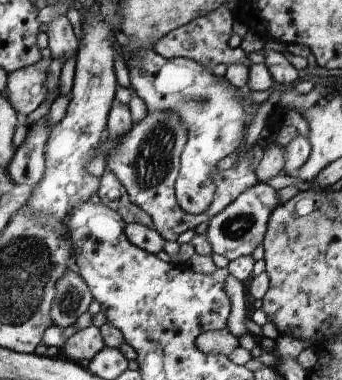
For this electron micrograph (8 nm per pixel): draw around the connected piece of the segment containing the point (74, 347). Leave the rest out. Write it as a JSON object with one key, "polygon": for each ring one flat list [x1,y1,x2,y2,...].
{"polygon":[[91,325,73,333,61,349,61,355,69,361,80,363,83,360,91,360,105,346,100,328]]}

